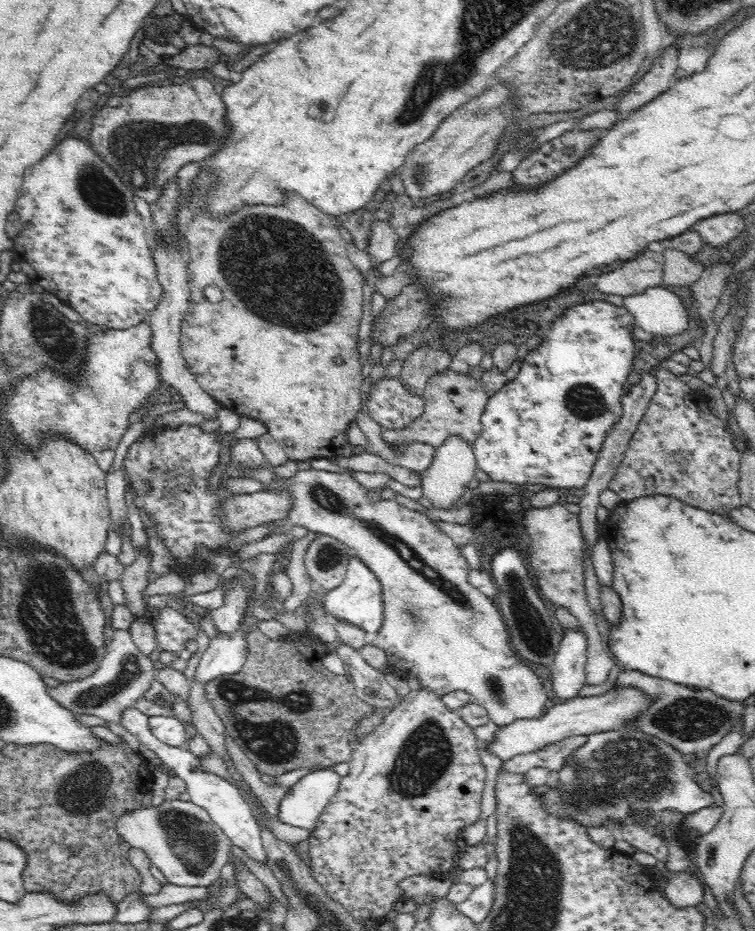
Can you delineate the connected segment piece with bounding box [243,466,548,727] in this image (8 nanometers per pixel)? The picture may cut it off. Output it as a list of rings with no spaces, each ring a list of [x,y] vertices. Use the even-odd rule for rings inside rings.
[[[266,466],[266,468],[250,468],[250,471],[245,471],[243,476],[246,479],[256,479],[262,483],[263,491],[270,491],[272,493],[281,493],[286,491],[290,495],[291,509],[288,516],[288,523],[292,526],[302,526],[310,532],[317,532],[333,536],[351,548],[355,556],[358,556],[368,564],[368,568],[378,577],[380,584],[383,586],[383,602],[385,602],[385,619],[384,630],[380,631],[380,634],[373,634],[371,644],[377,646],[387,652],[389,656],[396,656],[398,660],[404,662],[406,666],[406,674],[404,678],[413,681],[416,687],[429,688],[436,694],[445,695],[449,692],[463,691],[464,693],[471,694],[474,702],[481,705],[484,708],[484,712],[488,714],[489,720],[500,727],[511,725],[513,722],[519,721],[520,719],[535,719],[540,718],[545,713],[545,703],[548,700],[546,695],[546,688],[544,682],[538,678],[538,676],[528,667],[524,665],[521,658],[518,656],[516,650],[511,645],[511,638],[507,631],[507,626],[502,620],[500,612],[494,608],[492,600],[486,598],[483,593],[472,587],[472,582],[468,581],[469,572],[472,570],[468,561],[464,558],[456,544],[446,535],[442,533],[436,522],[432,522],[426,515],[422,514],[421,511],[412,511],[404,506],[398,505],[394,500],[384,501],[380,499],[380,495],[370,490],[364,490],[364,488],[356,482],[351,474],[340,473],[330,474],[326,472],[320,472],[320,470],[300,470],[294,478],[290,479],[278,479],[272,466]]]

